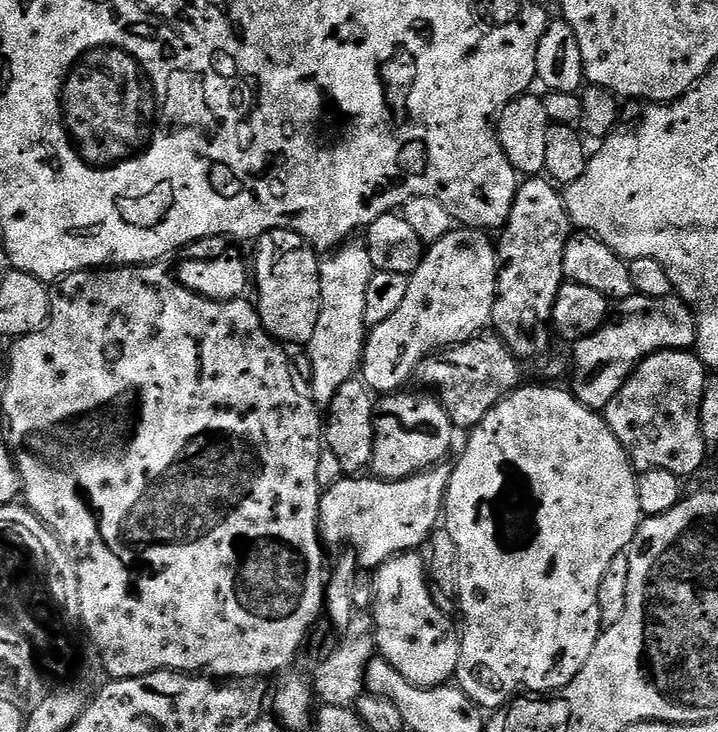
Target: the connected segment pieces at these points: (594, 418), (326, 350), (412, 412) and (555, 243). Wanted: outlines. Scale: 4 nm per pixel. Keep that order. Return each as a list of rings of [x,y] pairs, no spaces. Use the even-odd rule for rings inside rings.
[[[521,386],[514,392],[502,397],[492,409],[486,414],[486,418],[482,418],[482,422],[478,422],[476,427],[467,433],[468,445],[464,448],[464,453],[460,456],[460,461],[452,464],[452,473],[450,474],[450,482],[448,489],[444,495],[444,511],[442,513],[442,526],[450,534],[450,538],[454,538],[454,546],[458,546],[458,586],[455,595],[458,597],[459,615],[464,615],[464,628],[462,624],[462,635],[460,637],[460,661],[456,667],[454,677],[455,683],[461,688],[475,704],[480,705],[485,710],[495,710],[505,707],[517,695],[518,690],[523,690],[528,694],[555,694],[561,688],[573,680],[582,670],[582,666],[586,666],[586,658],[590,658],[590,654],[594,650],[594,646],[598,642],[602,625],[600,622],[600,611],[598,610],[598,586],[602,582],[602,574],[606,574],[606,570],[610,570],[610,562],[614,562],[614,558],[618,553],[625,551],[631,544],[634,534],[638,530],[642,519],[640,507],[638,506],[638,486],[636,485],[637,471],[633,468],[632,463],[628,460],[628,455],[624,447],[618,442],[618,438],[614,438],[614,434],[610,430],[610,426],[604,421],[603,415],[598,412],[591,412],[586,406],[582,406],[582,402],[578,402],[571,391],[560,388],[527,388]]]
[[[345,243],[320,260],[321,312],[313,337],[307,342],[306,355],[312,363],[310,395],[321,410],[327,409],[338,394],[338,386],[353,380],[364,358],[366,286],[370,286],[374,269],[363,243],[352,243]]]
[[[401,390],[385,395],[374,404],[372,421],[376,427],[370,472],[381,480],[405,480],[449,459],[452,439],[458,435],[450,414],[435,395]]]
[[[528,178],[517,187],[510,218],[496,244],[498,271],[490,324],[521,361],[542,355],[554,340],[552,311],[558,290],[566,282],[562,254],[573,232],[561,189],[551,179]]]

